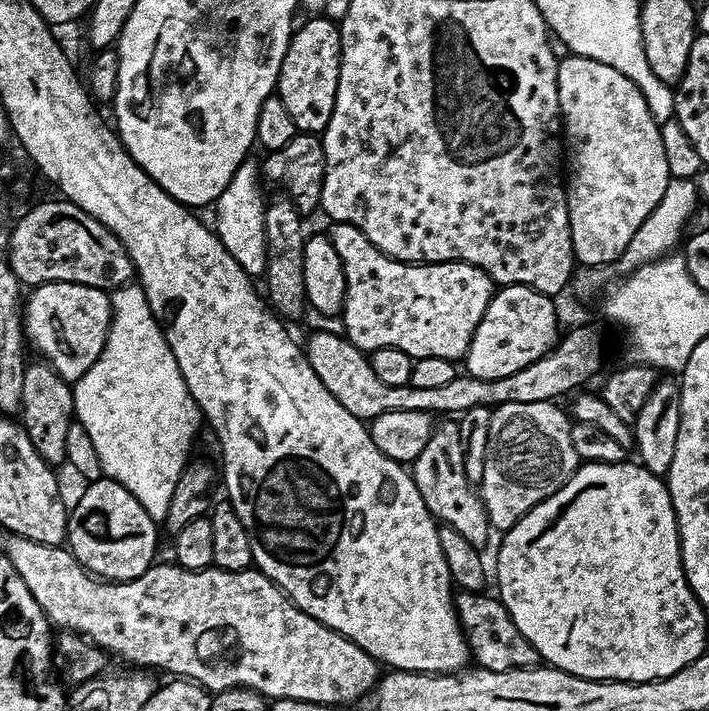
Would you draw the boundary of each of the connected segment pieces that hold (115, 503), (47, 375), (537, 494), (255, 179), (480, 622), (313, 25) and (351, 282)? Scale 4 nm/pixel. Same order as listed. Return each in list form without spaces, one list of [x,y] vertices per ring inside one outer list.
[[[101,478],[91,481],[88,488],[76,500],[76,505],[71,505],[68,514],[68,534],[66,537],[67,547],[74,554],[74,558],[83,566],[86,571],[98,576],[102,580],[133,580],[142,575],[147,568],[152,567],[156,556],[156,528],[157,521],[142,510],[142,502],[126,490],[118,482]]]
[[[42,360],[26,366],[25,381],[22,384],[21,419],[22,427],[30,442],[34,443],[43,460],[53,466],[63,465],[66,454],[66,435],[74,422],[73,387]]]
[[[506,402],[492,408],[490,418],[490,438],[486,446],[486,466],[478,485],[489,525],[497,533],[508,532],[538,502],[550,498],[580,467],[582,461],[574,450],[572,425],[569,413],[559,408],[559,403],[546,402]]]
[[[249,158],[234,170],[234,178],[230,178],[230,186],[222,190],[214,205],[216,224],[214,231],[226,250],[235,261],[239,262],[245,273],[253,278],[261,277],[265,270],[265,212],[266,196],[260,189],[262,185],[262,168],[255,159]]]
[[[457,591],[456,617],[460,619],[460,626],[464,636],[468,639],[471,657],[479,667],[491,672],[505,672],[515,668],[535,668],[541,663],[538,650],[534,650],[534,642],[514,626],[514,618],[510,610],[495,595],[486,596],[481,592]]]
[[[308,18],[304,25],[297,27],[288,43],[286,58],[282,58],[280,77],[276,79],[276,92],[282,98],[290,118],[294,118],[294,126],[300,134],[323,134],[330,122],[330,114],[334,114],[334,98],[338,94],[338,74],[342,58],[342,42],[337,21],[327,18]]]
[[[349,224],[331,225],[330,235],[338,258],[344,263],[344,273],[348,283],[348,296],[344,299],[342,319],[348,340],[361,352],[370,354],[382,350],[382,346],[394,346],[416,360],[422,358],[446,358],[453,362],[467,357],[468,347],[472,341],[486,306],[490,306],[494,291],[494,282],[478,266],[461,264],[452,260],[449,264],[407,264],[386,255],[358,226]]]

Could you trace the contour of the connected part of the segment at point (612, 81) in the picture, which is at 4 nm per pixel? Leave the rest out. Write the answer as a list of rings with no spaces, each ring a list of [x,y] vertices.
[[[569,54],[557,63],[558,102],[562,117],[562,136],[566,141],[566,184],[572,255],[584,266],[612,266],[630,246],[638,226],[662,202],[670,179],[663,149],[661,125],[650,114],[642,90],[618,74],[606,62]]]

